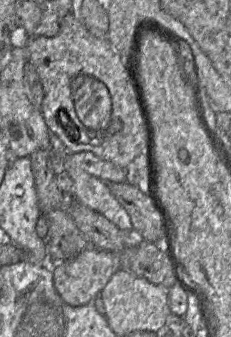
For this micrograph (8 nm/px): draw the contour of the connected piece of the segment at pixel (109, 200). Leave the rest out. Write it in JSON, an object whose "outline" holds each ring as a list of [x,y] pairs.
{"outline":[[[68,155],[64,158],[63,168],[69,174],[72,179],[72,196],[79,201],[84,206],[102,214],[109,221],[114,223],[119,229],[129,233],[133,231],[133,226],[131,218],[123,206],[116,200],[116,198],[111,193],[110,189],[107,186],[107,183],[114,182],[104,182],[87,172],[77,168],[73,163],[68,160]]]}

